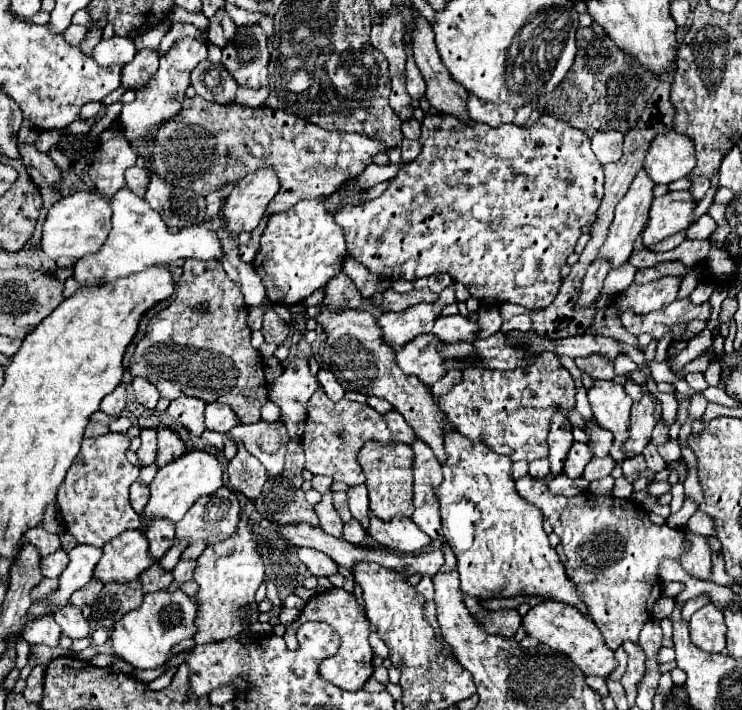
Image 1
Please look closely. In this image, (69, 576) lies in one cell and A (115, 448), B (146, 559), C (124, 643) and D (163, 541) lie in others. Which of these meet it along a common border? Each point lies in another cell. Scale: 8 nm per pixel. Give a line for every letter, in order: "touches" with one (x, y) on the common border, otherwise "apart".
A: touches (90, 545)
B: touches (97, 563)
C: apart
D: apart

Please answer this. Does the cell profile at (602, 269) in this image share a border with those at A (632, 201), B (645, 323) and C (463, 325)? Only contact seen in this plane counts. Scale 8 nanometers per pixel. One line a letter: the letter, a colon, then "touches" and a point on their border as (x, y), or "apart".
A: touches (608, 259)
B: apart
C: apart

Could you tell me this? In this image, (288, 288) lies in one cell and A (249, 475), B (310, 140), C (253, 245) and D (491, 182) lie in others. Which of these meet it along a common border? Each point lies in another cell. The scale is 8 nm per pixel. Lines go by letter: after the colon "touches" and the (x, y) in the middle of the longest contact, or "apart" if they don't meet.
A: apart
B: touches (296, 204)
C: touches (259, 239)
D: touches (343, 234)

